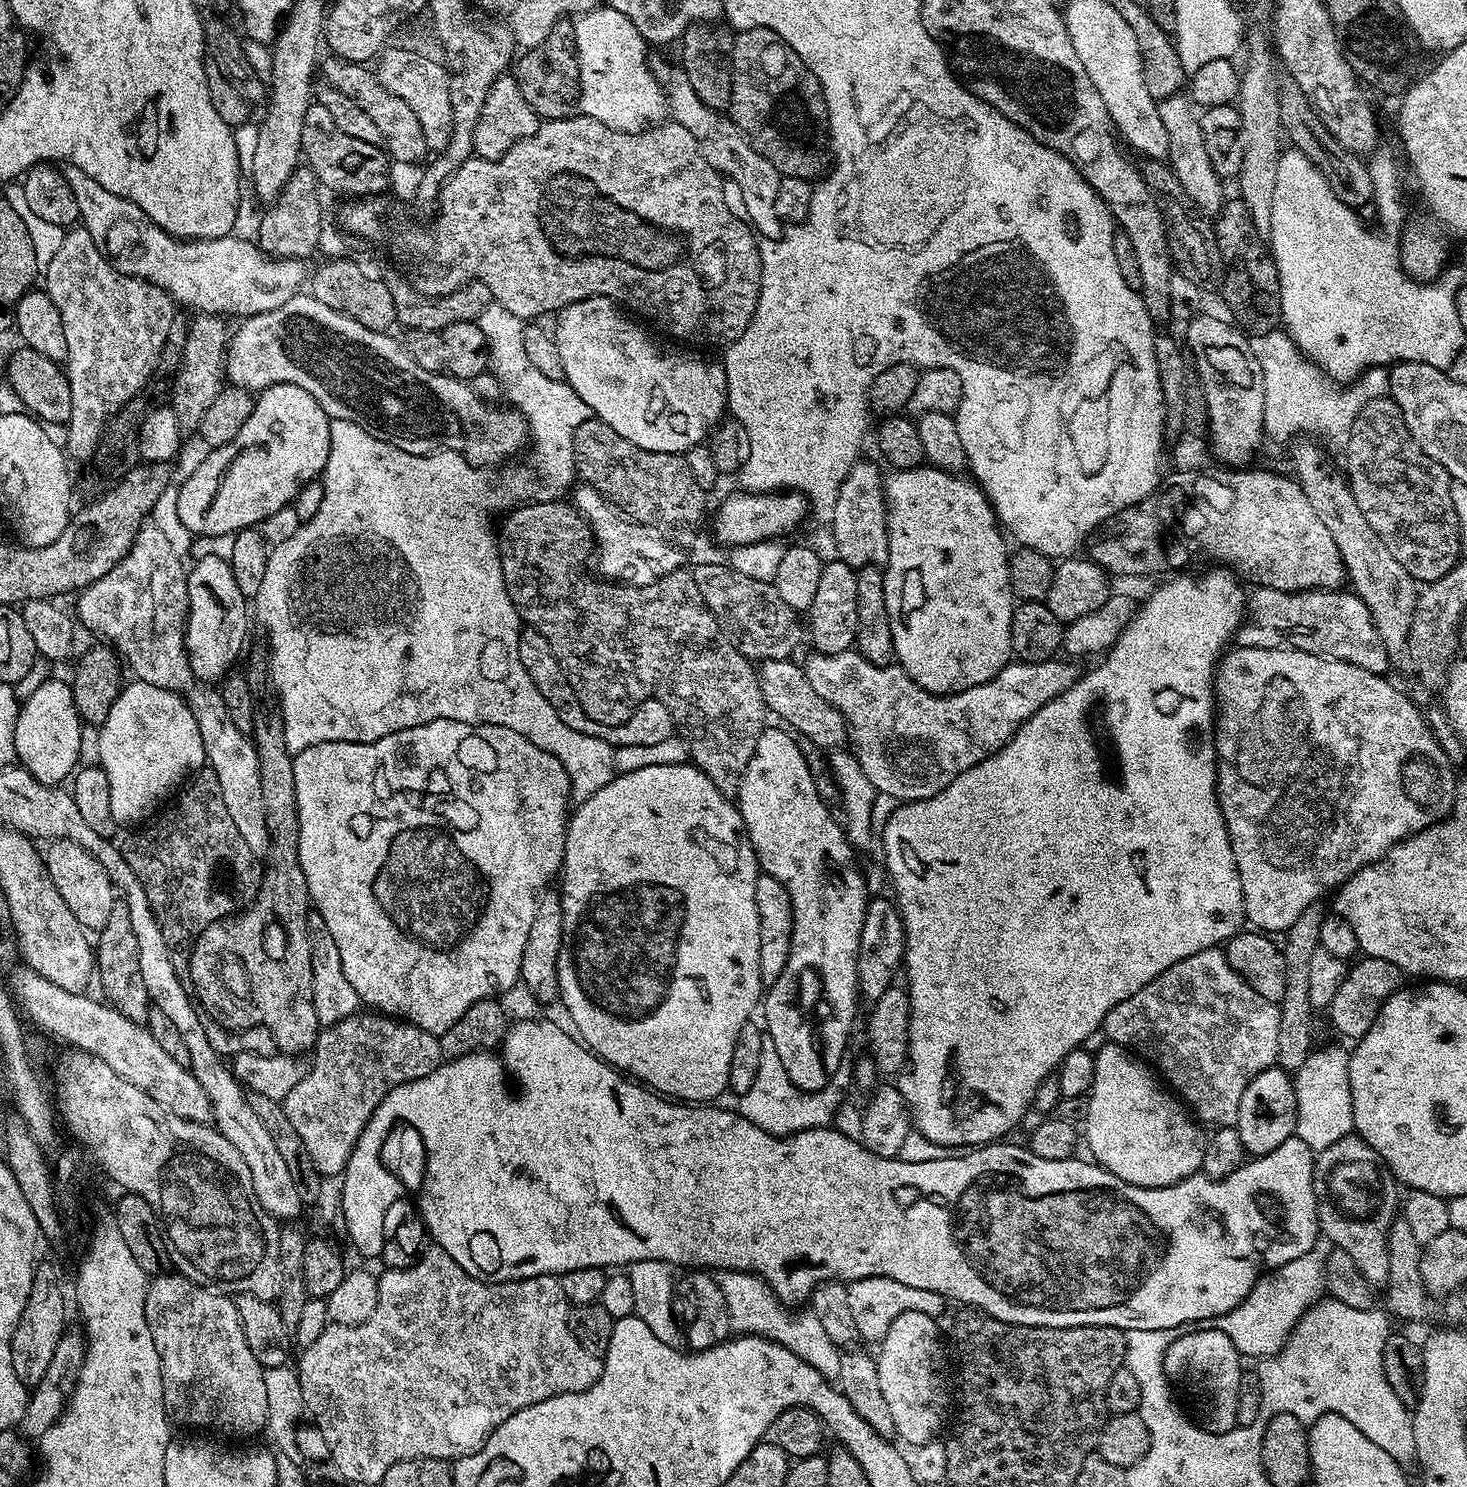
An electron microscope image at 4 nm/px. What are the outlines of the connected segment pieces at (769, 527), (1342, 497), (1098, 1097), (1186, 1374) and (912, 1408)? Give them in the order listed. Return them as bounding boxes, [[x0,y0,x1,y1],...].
[[712,490,810,546],[1291,438,1417,662],[1082,1042,1206,1188],[1164,1326,1242,1434],[875,1312,948,1446]]

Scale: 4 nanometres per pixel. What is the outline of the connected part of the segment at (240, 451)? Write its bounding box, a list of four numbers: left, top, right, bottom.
[178,384,332,537]

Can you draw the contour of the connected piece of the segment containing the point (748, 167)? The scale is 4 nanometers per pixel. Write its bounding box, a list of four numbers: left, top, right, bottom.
[666,70,782,240]

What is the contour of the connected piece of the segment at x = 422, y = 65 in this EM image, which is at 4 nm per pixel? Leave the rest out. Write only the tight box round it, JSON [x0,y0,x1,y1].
[378,48,452,154]

